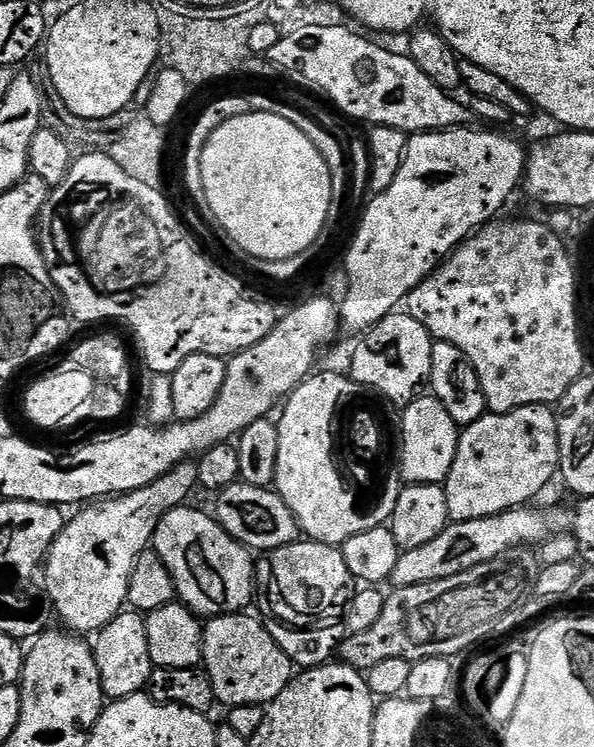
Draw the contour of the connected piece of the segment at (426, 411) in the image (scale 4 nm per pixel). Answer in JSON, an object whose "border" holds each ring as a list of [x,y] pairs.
{"border":[[[431,394],[417,395],[404,410],[404,421],[400,428],[398,424],[401,481],[405,485],[443,485],[450,474],[450,466],[454,466],[454,454],[458,450],[461,429],[454,418],[446,414],[446,406],[442,406],[442,402]]]}

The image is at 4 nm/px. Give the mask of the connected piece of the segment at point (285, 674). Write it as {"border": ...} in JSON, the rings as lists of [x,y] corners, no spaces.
{"border":[[[248,615],[213,616],[203,625],[202,667],[214,686],[217,701],[233,708],[271,704],[294,677],[292,659],[276,645],[274,638],[270,638],[263,623]]]}

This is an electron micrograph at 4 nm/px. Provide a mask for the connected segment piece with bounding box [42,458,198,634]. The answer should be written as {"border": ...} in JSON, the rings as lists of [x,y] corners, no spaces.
{"border":[[[195,459],[183,460],[174,466],[162,478],[150,482],[150,486],[142,486],[133,492],[126,492],[119,496],[101,499],[91,506],[85,507],[76,517],[69,519],[58,538],[50,546],[48,558],[42,565],[42,583],[44,591],[48,593],[51,607],[60,615],[65,629],[76,634],[95,634],[105,628],[115,616],[125,611],[128,604],[128,586],[132,577],[132,570],[136,559],[149,551],[153,543],[156,527],[160,519],[170,510],[187,505],[192,491],[197,491]]]}

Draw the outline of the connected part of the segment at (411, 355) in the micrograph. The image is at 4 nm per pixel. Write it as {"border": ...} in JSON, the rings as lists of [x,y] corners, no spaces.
{"border":[[[407,311],[391,312],[357,340],[360,341],[352,352],[352,379],[382,393],[393,405],[411,401],[421,391],[420,383],[429,379],[434,341],[426,326],[409,316]]]}

